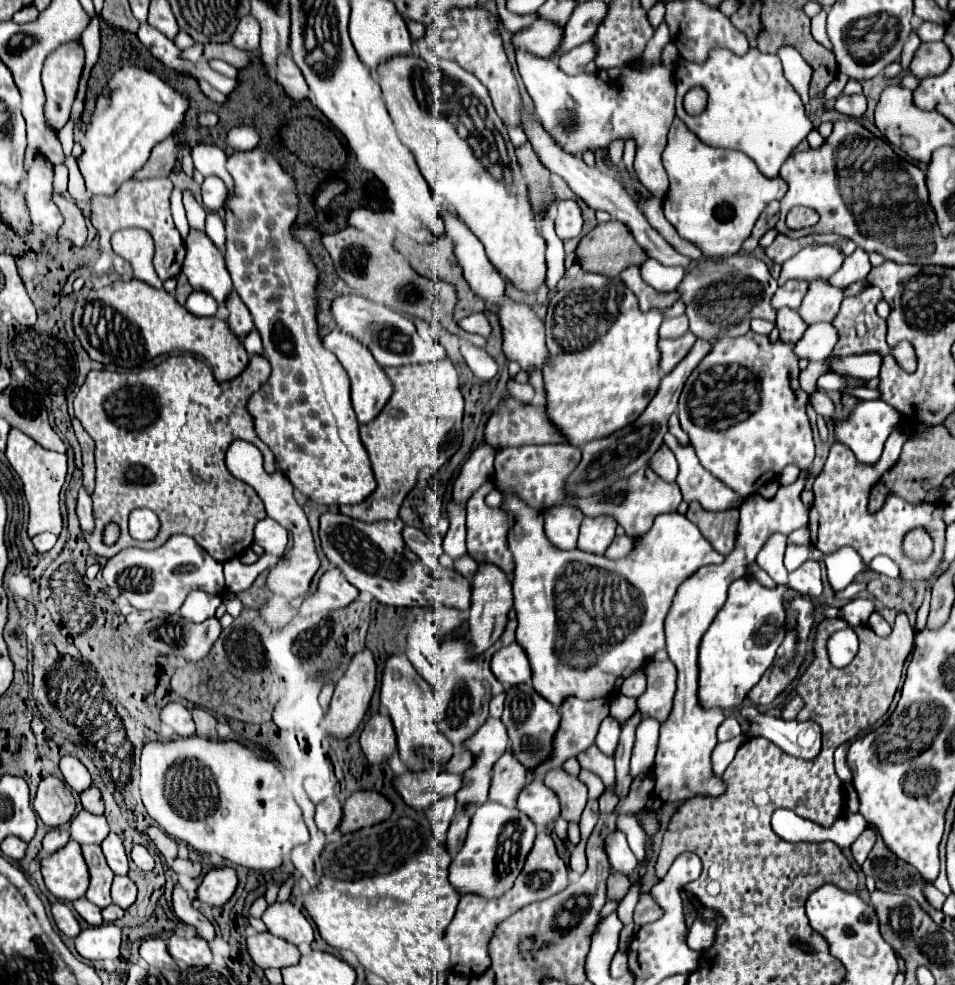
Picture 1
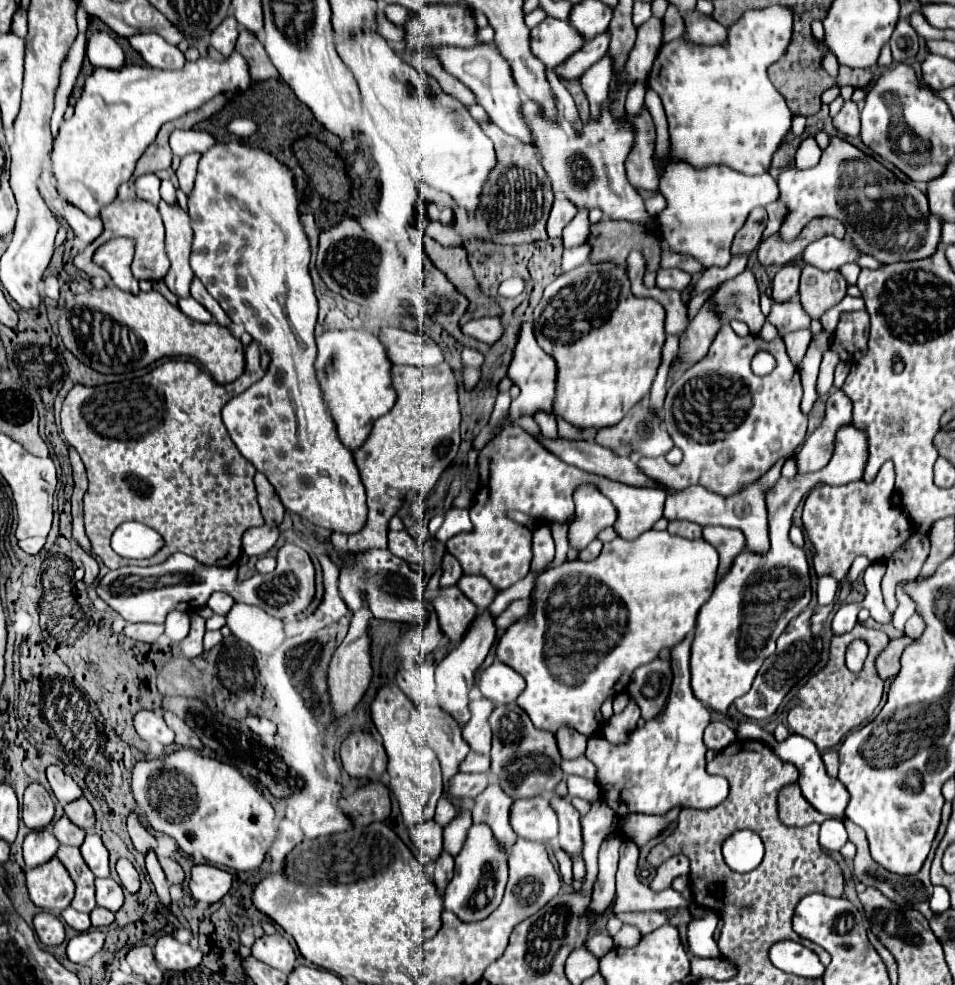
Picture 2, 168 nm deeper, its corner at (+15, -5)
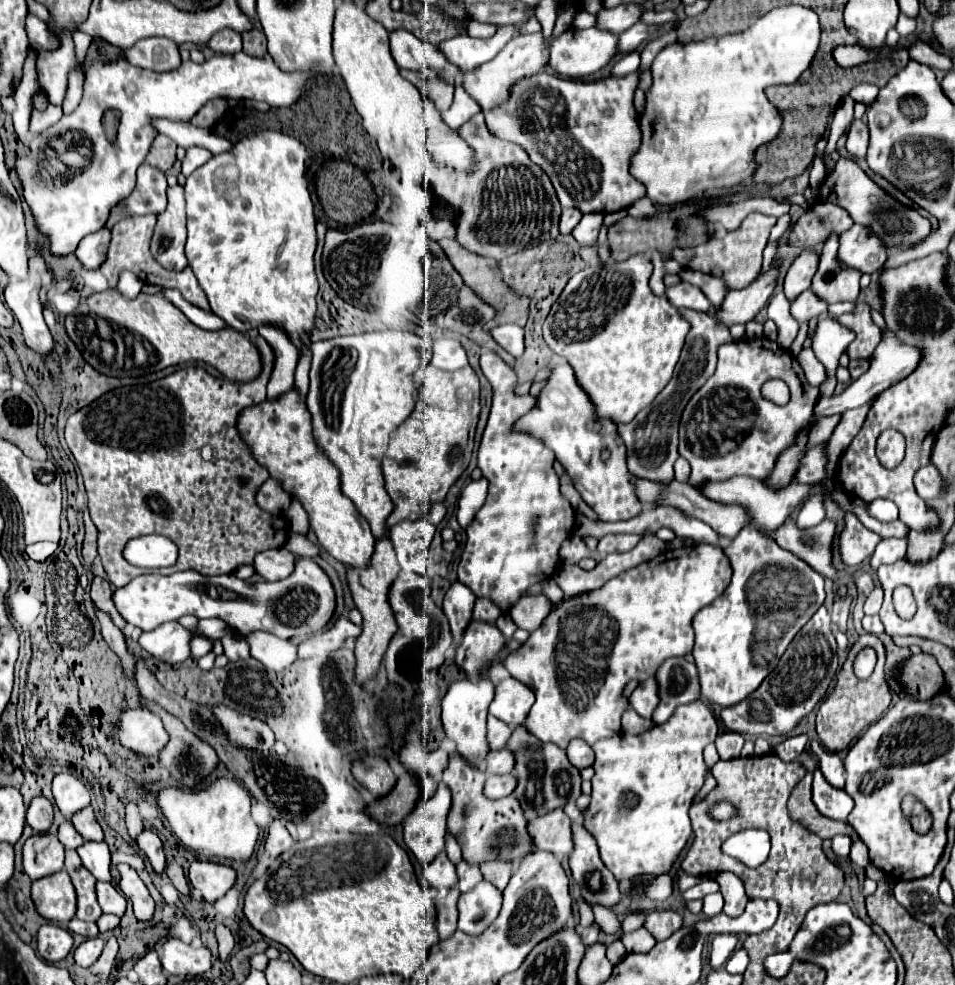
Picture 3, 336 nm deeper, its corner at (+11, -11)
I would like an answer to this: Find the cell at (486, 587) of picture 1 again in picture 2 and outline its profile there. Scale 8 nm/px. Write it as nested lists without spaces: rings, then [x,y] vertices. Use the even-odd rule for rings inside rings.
[[[483,609],[477,613],[477,617],[473,619],[473,623],[467,627],[463,641],[459,641],[459,645],[437,665],[435,671],[435,679],[437,679],[437,691],[439,691],[439,705],[453,715],[461,725],[465,725],[469,721],[469,691],[473,687],[473,675],[479,669],[479,665],[483,663],[483,659],[487,657],[491,645],[495,639],[495,619],[489,613],[489,609]]]

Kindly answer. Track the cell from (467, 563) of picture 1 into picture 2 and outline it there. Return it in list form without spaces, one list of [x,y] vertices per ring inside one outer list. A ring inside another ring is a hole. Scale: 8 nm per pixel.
[[[463,575],[457,587],[465,593],[465,597],[469,597],[477,607],[483,607],[483,609],[487,609],[497,595],[491,583],[481,575]]]

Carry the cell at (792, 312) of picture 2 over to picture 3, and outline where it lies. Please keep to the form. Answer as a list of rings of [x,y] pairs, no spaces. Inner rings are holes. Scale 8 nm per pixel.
[[[811,289],[803,291],[793,303],[791,303],[791,315],[803,323],[803,321],[809,321],[811,317],[817,317],[817,315],[823,315],[827,311],[827,303],[821,301]]]

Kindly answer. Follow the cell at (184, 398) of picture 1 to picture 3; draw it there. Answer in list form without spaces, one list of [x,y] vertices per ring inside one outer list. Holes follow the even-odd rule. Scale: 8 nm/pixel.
[[[261,335],[257,337],[255,345],[259,347],[263,359],[263,371],[253,381],[233,383],[229,379],[217,379],[209,375],[203,367],[183,367],[143,387],[113,389],[67,419],[65,441],[81,469],[89,497],[89,515],[99,529],[99,555],[109,581],[115,587],[123,587],[137,575],[147,573],[145,569],[139,569],[123,559],[125,543],[147,533],[165,535],[179,547],[177,563],[161,569],[161,575],[187,569],[193,569],[201,575],[225,575],[233,573],[241,565],[253,565],[253,557],[257,553],[285,545],[285,517],[263,511],[255,501],[259,485],[267,479],[267,469],[253,459],[251,449],[237,431],[239,413],[245,407],[265,401],[265,387],[269,375],[273,373],[273,349],[269,349],[269,343],[265,343]],[[167,425],[171,433],[167,433]],[[145,435],[153,439],[149,445],[143,443]],[[163,439],[167,445],[163,445]],[[133,443],[137,445],[133,447]],[[203,445],[211,445],[213,449],[213,457],[209,461],[201,455]],[[241,479],[245,479],[245,483],[241,483]]]

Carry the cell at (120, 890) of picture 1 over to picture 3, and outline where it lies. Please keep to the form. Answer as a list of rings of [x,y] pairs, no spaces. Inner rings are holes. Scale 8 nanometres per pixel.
[[[97,883],[97,901],[103,913],[113,913],[117,917],[125,913],[125,897],[111,883]]]

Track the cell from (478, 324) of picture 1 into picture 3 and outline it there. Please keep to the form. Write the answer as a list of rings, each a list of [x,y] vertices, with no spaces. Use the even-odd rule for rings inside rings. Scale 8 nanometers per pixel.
[[[501,325],[501,327],[495,327],[491,331],[493,339],[503,347],[507,349],[511,355],[519,357],[523,351],[525,351],[525,331],[523,327],[519,325]]]

